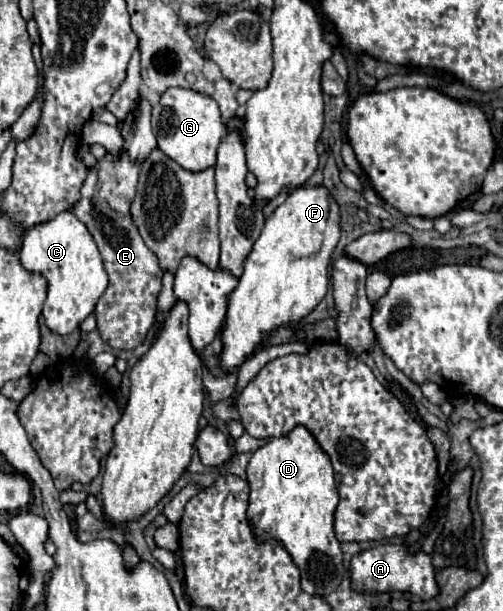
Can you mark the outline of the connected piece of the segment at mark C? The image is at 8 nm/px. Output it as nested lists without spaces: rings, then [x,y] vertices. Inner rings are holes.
[[[62,211],[54,221],[50,219],[26,229],[20,245],[20,263],[26,271],[38,273],[46,279],[48,287],[42,315],[46,327],[56,335],[70,335],[76,331],[82,321],[94,313],[94,307],[108,285],[108,275],[92,235],[70,211]]]

